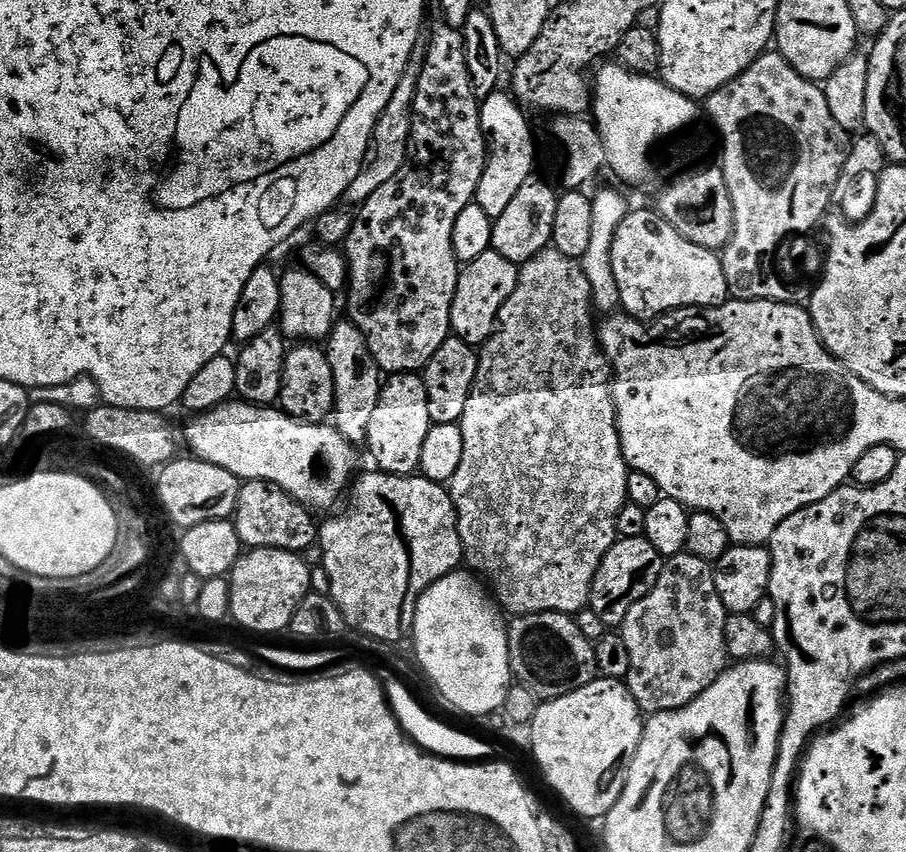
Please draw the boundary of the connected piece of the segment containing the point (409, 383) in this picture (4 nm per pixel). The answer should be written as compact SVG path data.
M397 372L383 381L378 404L371 415L366 449L372 455L377 469L391 476L411 476L420 472L422 446L426 434L432 429L430 402L426 394L423 375Z

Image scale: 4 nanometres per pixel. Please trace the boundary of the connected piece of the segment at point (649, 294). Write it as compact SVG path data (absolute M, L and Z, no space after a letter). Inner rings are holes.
M632 210L629 211L626 218L622 218L622 226L618 226L618 234L614 234L614 246L610 250L610 262L614 266L614 282L618 282L620 308L627 315L635 316L637 320L651 322L665 314L674 314L679 308L717 308L719 304L726 303L730 298L726 274L724 273L720 256L717 253L711 252L706 246L698 246L694 242L682 238L682 234L678 234L678 230L674 230L674 226L670 226L670 222L663 220L659 212L655 210L649 210L649 212L636 212L636 210Z

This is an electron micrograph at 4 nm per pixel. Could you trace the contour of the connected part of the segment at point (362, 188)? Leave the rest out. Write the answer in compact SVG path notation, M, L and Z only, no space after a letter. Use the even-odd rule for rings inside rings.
M417 42L410 54L410 62L402 74L402 78L398 78L398 86L394 86L394 94L390 94L390 102L386 102L386 110L382 110L382 114L378 114L378 122L374 122L374 130L368 143L366 158L362 162L362 170L358 170L358 178L354 178L354 182L350 182L350 186L344 191L344 200L349 205L365 204L370 198L370 194L374 194L374 190L386 186L386 182L390 182L390 178L394 178L394 174L398 174L398 170L402 170L402 166L406 162L408 138L412 132L414 94L418 90L418 78L424 65L424 50L425 45Z

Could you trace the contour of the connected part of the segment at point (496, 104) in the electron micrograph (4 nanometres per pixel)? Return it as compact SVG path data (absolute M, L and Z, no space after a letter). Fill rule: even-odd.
M497 90L480 100L480 125L488 146L488 161L482 182L478 182L474 203L482 206L482 210L486 210L486 214L493 218L500 216L502 210L510 206L522 182L533 176L535 168L532 167L536 164L536 144L532 141L532 128L524 117L525 109L507 91L504 92Z

